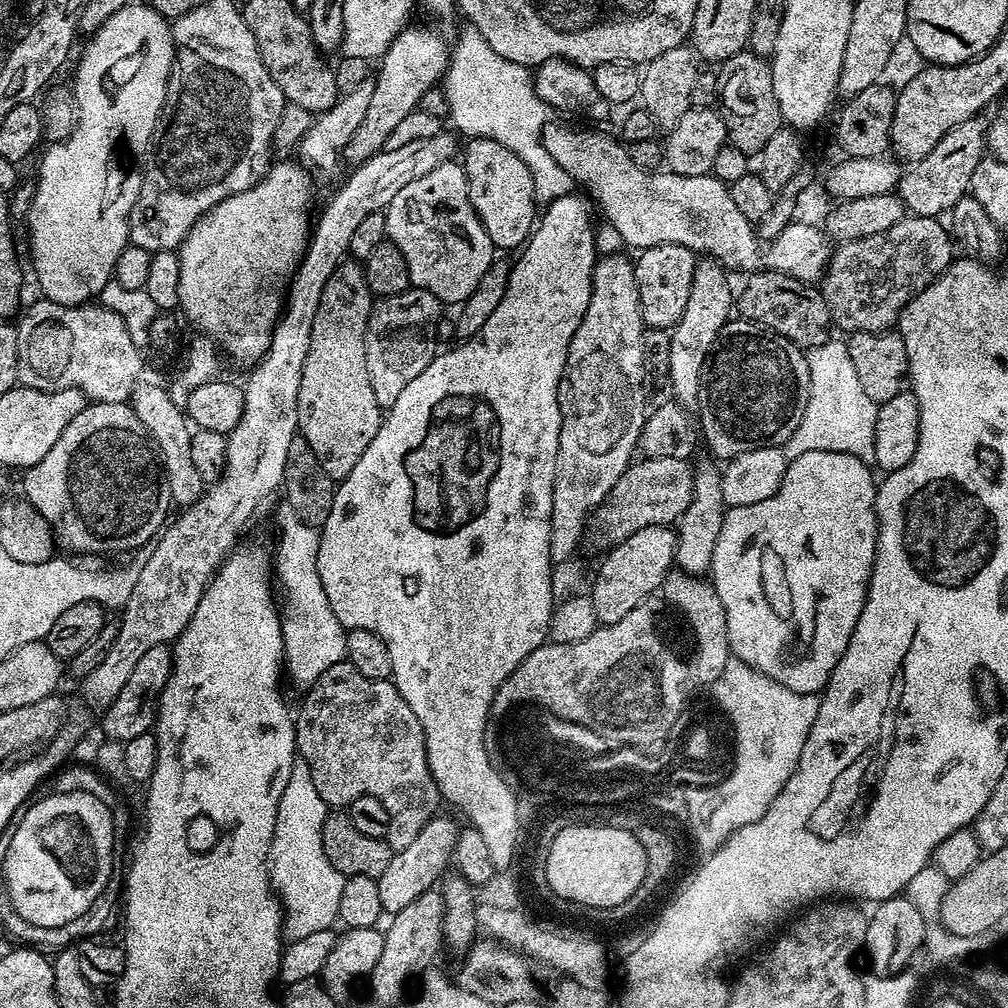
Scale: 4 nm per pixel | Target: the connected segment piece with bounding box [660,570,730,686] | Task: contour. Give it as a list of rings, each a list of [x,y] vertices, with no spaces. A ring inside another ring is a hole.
[[[679,570],[669,572],[661,584],[660,592],[668,592],[664,600],[684,615],[684,620],[696,639],[696,653],[692,656],[692,664],[690,662],[690,672],[695,683],[715,685],[716,679],[730,663],[726,610],[722,610],[722,598],[718,598],[716,588],[707,579],[690,577]]]

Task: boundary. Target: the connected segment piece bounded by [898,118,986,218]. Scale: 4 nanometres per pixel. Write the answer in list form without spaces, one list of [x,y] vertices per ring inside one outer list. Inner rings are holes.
[[[973,118],[962,122],[962,126],[954,126],[954,130],[949,130],[946,138],[942,138],[926,158],[915,161],[909,167],[912,169],[901,175],[898,195],[911,215],[943,217],[943,212],[944,215],[951,213],[957,202],[969,195],[974,170],[978,170],[986,156],[986,124],[982,121]]]

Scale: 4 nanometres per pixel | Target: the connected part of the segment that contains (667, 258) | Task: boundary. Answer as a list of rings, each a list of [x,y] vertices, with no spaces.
[[[681,244],[650,246],[635,257],[636,281],[640,313],[650,328],[671,329],[682,318],[686,302],[690,299],[690,282],[694,282],[694,270],[698,263],[697,253]]]

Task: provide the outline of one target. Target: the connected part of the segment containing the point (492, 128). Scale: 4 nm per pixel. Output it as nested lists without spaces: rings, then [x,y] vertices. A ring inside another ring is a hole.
[[[464,26],[456,44],[454,40],[454,47],[448,57],[448,69],[444,71],[442,87],[448,99],[448,116],[453,124],[451,127],[461,128],[466,134],[465,137],[494,138],[496,142],[502,142],[508,150],[514,150],[514,154],[518,154],[518,158],[526,162],[534,178],[534,194],[541,205],[547,206],[573,191],[574,182],[570,174],[566,174],[566,170],[562,170],[562,166],[554,162],[551,154],[546,154],[542,133],[544,125],[549,123],[550,109],[542,98],[538,98],[533,73],[525,65],[502,58],[502,54],[496,54],[490,48],[490,42],[486,42],[486,38],[482,38],[482,34],[478,34],[476,28]]]

